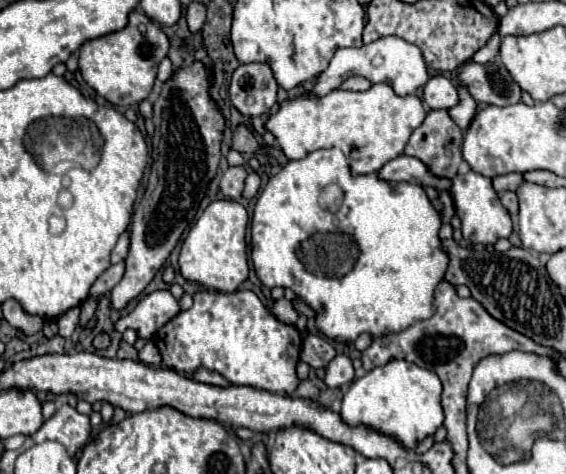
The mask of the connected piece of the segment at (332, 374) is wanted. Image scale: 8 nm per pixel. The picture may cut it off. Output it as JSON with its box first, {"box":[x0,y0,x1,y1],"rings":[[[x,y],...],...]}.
{"box":[324,355,354,387],"rings":[[[336,355],[326,365],[324,381],[326,381],[328,387],[342,387],[346,383],[352,383],[352,379],[354,379],[354,367],[352,367],[352,361],[346,355]]]}

